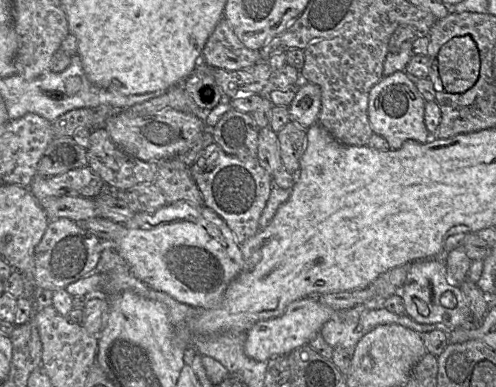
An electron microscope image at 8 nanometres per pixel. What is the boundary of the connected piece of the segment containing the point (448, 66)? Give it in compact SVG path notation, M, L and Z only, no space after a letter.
M457 36L447 41L440 48L437 60L439 76L448 93L464 93L478 80L480 54L471 36Z

